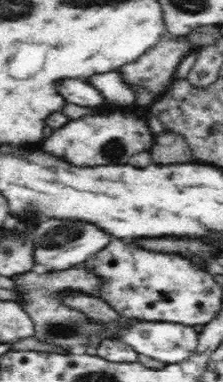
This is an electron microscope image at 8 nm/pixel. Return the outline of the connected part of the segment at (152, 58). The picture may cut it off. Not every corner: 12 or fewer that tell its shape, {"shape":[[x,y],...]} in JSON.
{"shape":[[165,36],[129,66],[125,84],[159,96],[195,47]]}

